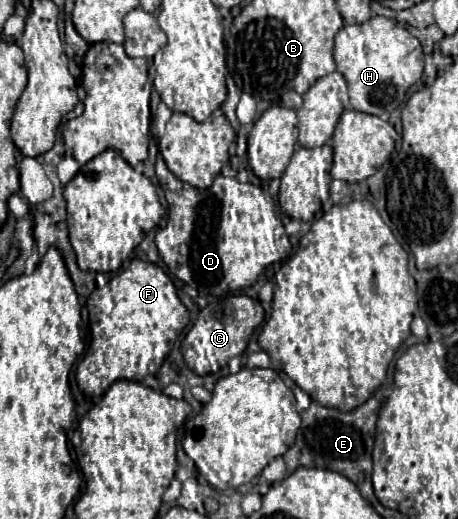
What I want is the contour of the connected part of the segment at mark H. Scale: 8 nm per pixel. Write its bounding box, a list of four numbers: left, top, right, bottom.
[334,17,424,117]

